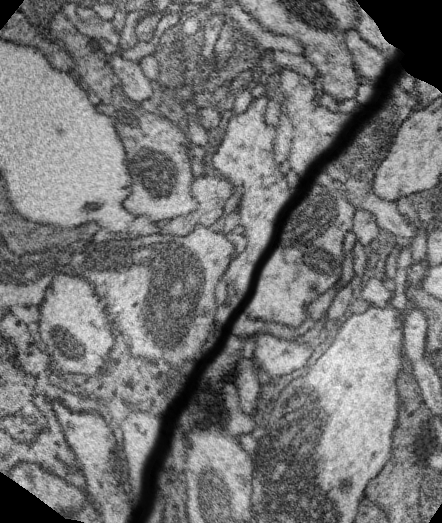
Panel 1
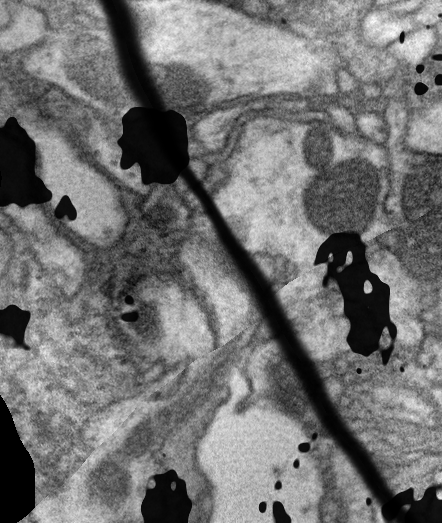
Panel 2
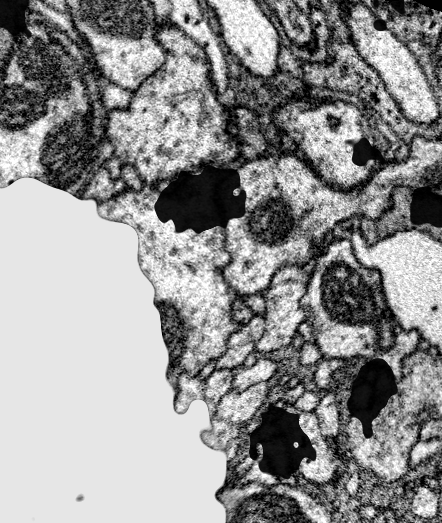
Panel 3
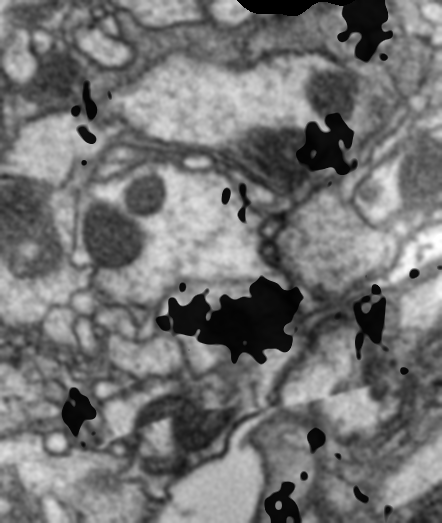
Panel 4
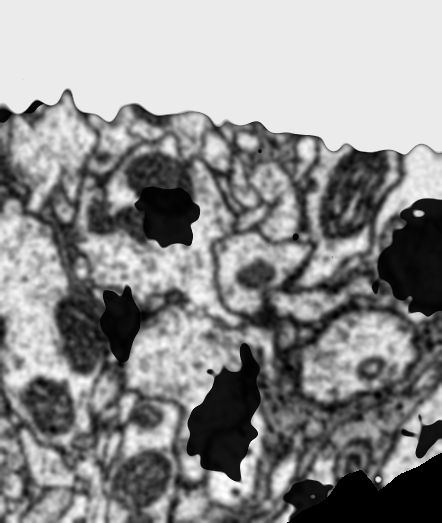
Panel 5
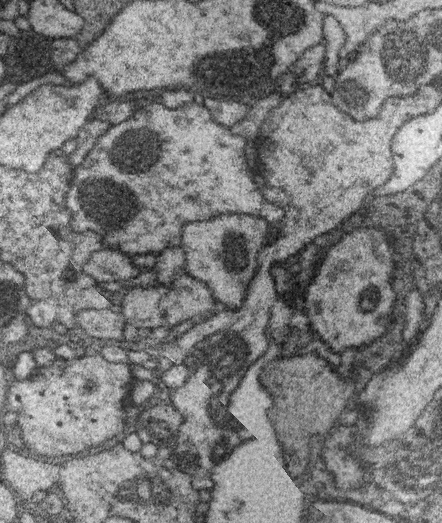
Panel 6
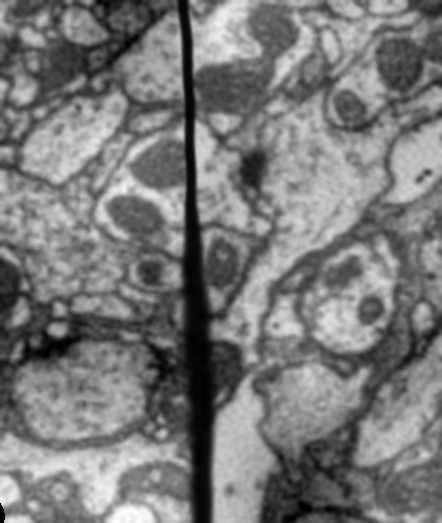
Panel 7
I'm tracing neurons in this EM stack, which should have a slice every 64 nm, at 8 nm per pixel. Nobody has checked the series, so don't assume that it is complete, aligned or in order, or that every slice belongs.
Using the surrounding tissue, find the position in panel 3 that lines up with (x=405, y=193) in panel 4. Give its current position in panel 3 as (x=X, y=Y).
(x=129, y=29)

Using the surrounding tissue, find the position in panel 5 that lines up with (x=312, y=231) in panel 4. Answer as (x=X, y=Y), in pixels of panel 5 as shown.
(x=165, y=341)

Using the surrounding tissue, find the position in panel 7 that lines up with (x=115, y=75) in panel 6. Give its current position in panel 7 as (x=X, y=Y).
(x=143, y=87)

